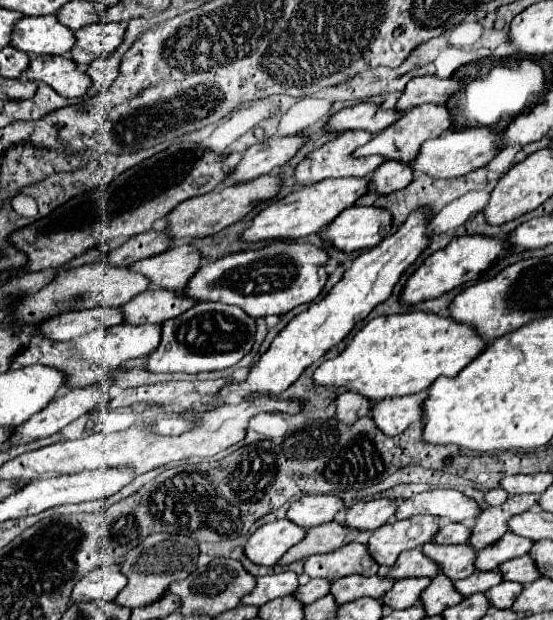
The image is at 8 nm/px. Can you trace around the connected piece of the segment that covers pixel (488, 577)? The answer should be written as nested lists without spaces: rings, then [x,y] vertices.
[[[477,571],[473,575],[469,575],[467,579],[455,581],[455,589],[463,595],[469,597],[473,593],[487,593],[491,587],[501,583],[501,573],[499,571]]]

